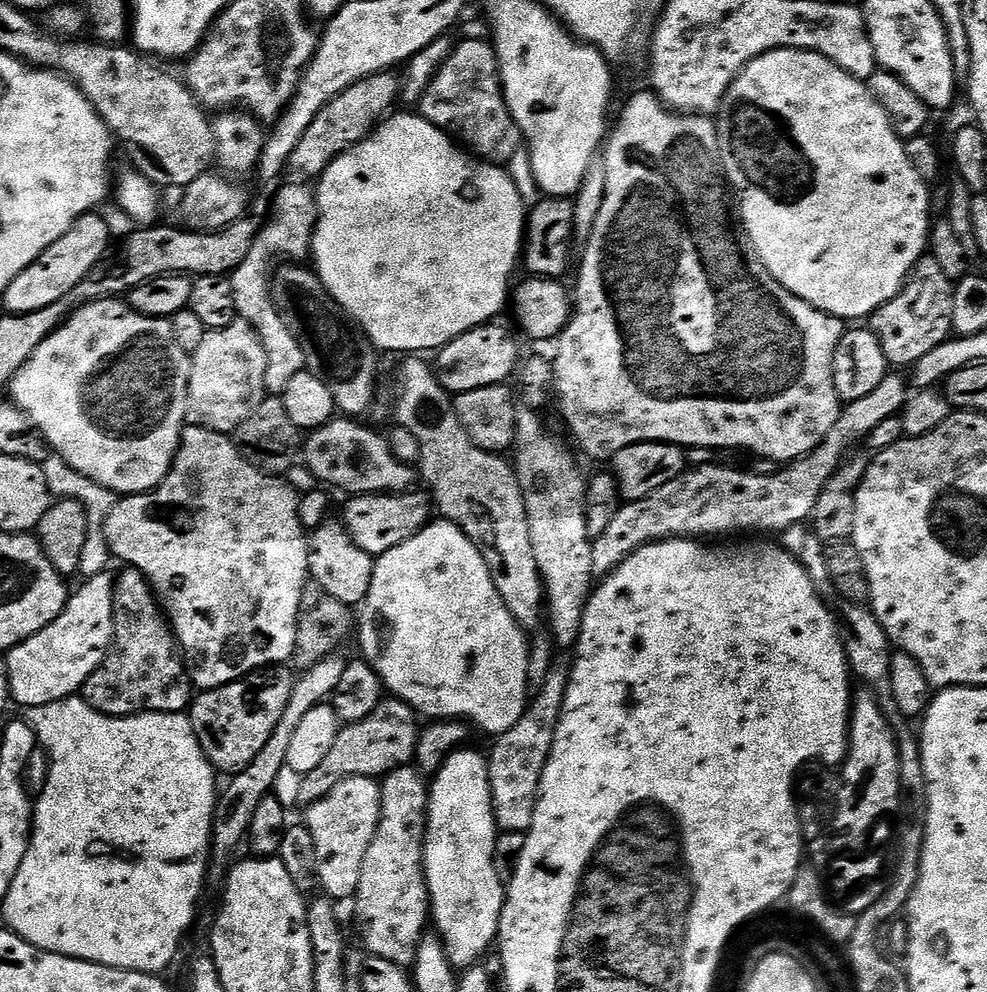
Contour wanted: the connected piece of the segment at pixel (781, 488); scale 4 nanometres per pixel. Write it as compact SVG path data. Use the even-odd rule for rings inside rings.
M888 375L866 398L849 400L843 405L832 433L808 456L789 463L773 476L755 476L720 464L689 467L678 478L666 482L641 500L621 503L618 514L604 533L592 541L592 575L609 576L630 554L644 544L672 538L728 538L731 532L784 532L811 517L818 502L818 494L836 471L843 444L863 442L874 426L897 415L910 399L909 389L896 377ZM840 456L840 457L839 457ZM837 459L837 460L836 460Z

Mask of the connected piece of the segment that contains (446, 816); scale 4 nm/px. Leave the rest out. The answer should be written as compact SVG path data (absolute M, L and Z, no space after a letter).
M465 746L452 752L444 759L439 772L435 773L430 784L430 795L428 798L428 833L424 839L424 876L428 879L428 898L430 901L430 920L441 940L444 941L446 950L453 968L467 970L477 963L480 955L483 957L489 951L488 947L495 945L500 930L500 915L504 909L504 898L506 895L505 881L500 881L501 869L496 863L496 838L498 829L496 826L496 815L492 809L492 787L490 786L490 774L488 773L488 756L485 753L475 752L472 746Z

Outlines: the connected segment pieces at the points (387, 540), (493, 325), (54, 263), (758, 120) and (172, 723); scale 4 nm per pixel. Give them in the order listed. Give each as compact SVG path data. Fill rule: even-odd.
M409 490L399 494L356 494L351 497L352 500L344 508L344 516L342 515L342 523L351 536L352 541L362 550L366 550L369 554L378 558L384 552L394 550L394 546L398 546L402 542L406 542L406 538L410 538L414 534L418 534L423 530L425 524L429 523L428 504L430 508L430 500L423 491Z
M489 322L454 338L444 348L435 353L434 371L438 382L449 394L459 394L466 390L482 390L482 386L494 386L495 384L507 385L508 379L513 379L518 365L522 360L522 351L516 345L516 340L500 325L500 322Z
M100 214L78 218L78 222L74 222L74 226L70 226L70 230L54 242L54 246L46 249L33 264L22 270L22 274L18 274L18 278L14 278L14 282L10 282L8 289L2 293L5 313L25 316L34 310L46 310L46 306L54 306L54 302L66 298L78 282L97 271L96 263L108 252L108 224L96 215Z
M801 48L770 50L751 60L734 78L720 104L716 129L724 173L728 176L729 185L738 193L738 211L744 230L766 270L770 270L770 274L774 274L774 278L778 278L778 282L782 282L786 290L805 300L810 306L845 322L860 322L863 321L860 320L863 316L864 319L871 317L873 312L890 302L890 298L898 295L904 281L911 276L913 266L928 248L932 210L930 188L918 174L918 170L910 166L910 158L906 158L904 149L905 141L896 135L886 110L872 97L865 81L855 80L837 64L817 52L807 52Z
M77 694L58 702L50 702L46 706L29 708L26 719L34 730L37 741L46 749L51 764L46 786L39 792L34 804L32 837L28 839L26 858L22 858L22 866L18 866L18 874L14 874L14 882L2 902L3 923L26 942L44 952L122 970L167 973L167 968L171 966L172 959L184 940L184 931L191 926L192 919L196 916L196 903L204 888L204 876L206 880L210 872L212 819L218 799L218 772L206 758L194 734L191 715L183 712L141 712L138 716L107 716L94 710L84 701L83 695Z

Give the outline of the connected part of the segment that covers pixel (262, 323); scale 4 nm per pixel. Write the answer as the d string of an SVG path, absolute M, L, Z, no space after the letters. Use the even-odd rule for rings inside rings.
M292 182L296 184L284 184L276 192L276 201L272 208L277 212L277 216L268 225L261 227L256 233L256 242L253 244L250 254L230 273L230 279L234 286L234 306L237 317L245 320L248 325L258 334L262 342L262 350L266 350L266 393L283 394L287 384L297 376L299 372L305 371L304 347L301 346L296 335L292 333L292 327L286 323L284 316L276 309L276 303L272 301L272 289L270 287L270 277L274 272L274 265L277 263L276 256L288 256L291 252L311 253L312 233L316 223L320 221L320 210L316 206L316 193L313 185L308 182Z

